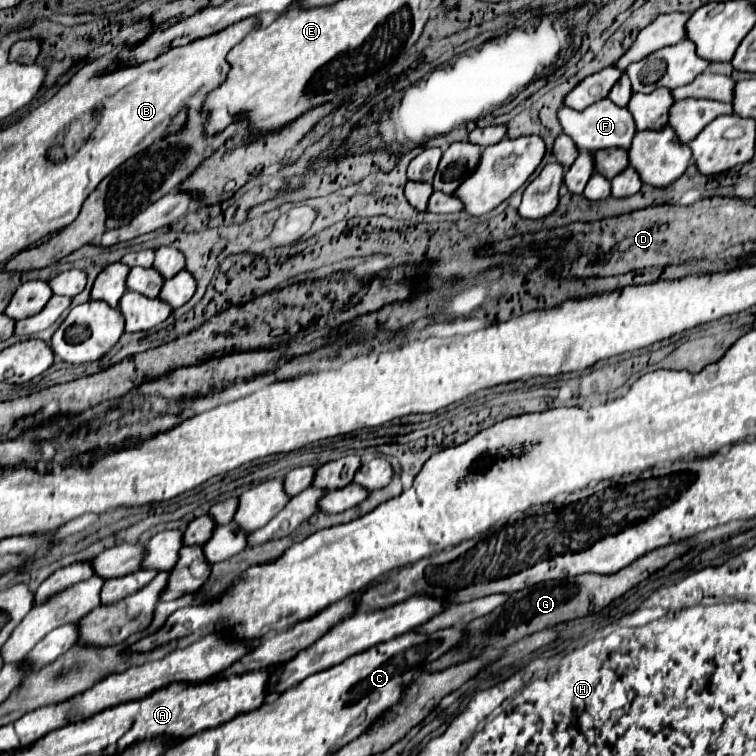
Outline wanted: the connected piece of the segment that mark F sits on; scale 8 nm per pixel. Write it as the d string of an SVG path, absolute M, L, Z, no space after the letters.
M608 98L602 100L602 102L596 102L594 106L588 106L584 110L580 110L580 112L564 106L558 112L558 118L560 118L564 134L568 134L580 150L588 150L588 152L596 152L596 150L604 150L604 148L626 148L628 150L630 144L632 144L634 134L638 132L636 124L634 124L634 118L628 112L628 108L616 106Z

